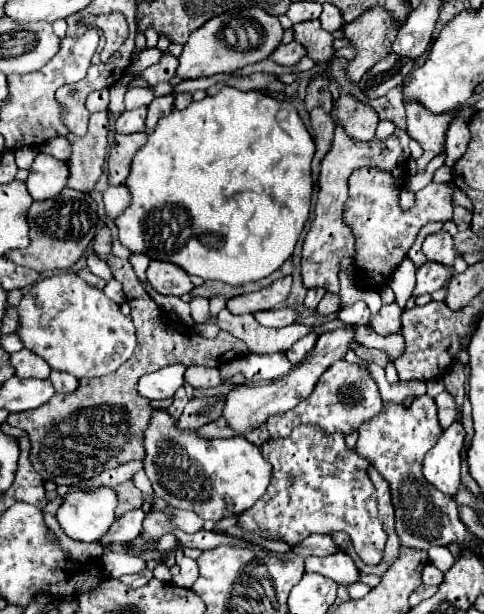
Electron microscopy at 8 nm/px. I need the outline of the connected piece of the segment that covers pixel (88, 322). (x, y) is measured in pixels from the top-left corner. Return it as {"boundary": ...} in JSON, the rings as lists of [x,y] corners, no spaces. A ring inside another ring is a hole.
{"boundary":[[[62,273],[46,277],[26,289],[24,299],[18,305],[20,327],[16,333],[24,341],[24,347],[40,355],[52,369],[68,371],[74,377],[102,377],[116,371],[126,359],[130,359],[136,347],[136,333],[130,317],[122,315],[120,307],[110,301],[100,289],[82,281],[76,273]]]}

